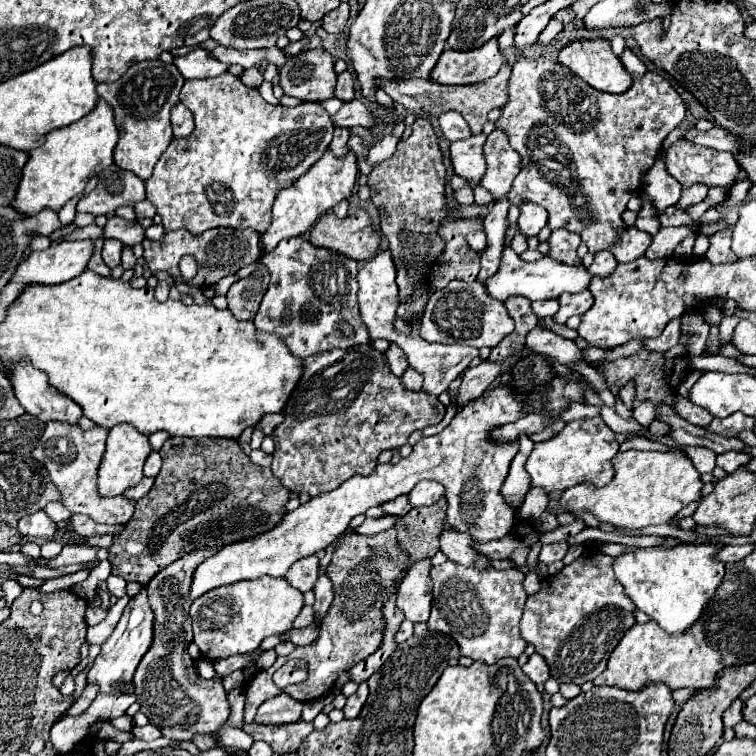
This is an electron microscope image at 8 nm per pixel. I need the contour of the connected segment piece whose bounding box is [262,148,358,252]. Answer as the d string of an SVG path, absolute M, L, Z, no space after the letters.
M328 148L326 156L318 160L318 164L314 164L314 168L310 168L310 172L302 176L302 180L296 180L290 188L284 188L282 192L278 192L278 198L272 210L274 214L272 226L264 232L264 238L262 238L264 248L270 252L272 248L276 248L280 240L304 234L320 218L320 214L332 210L338 202L352 196L356 176L358 176L358 168L356 168L354 152L350 150L344 158L336 158L334 152Z

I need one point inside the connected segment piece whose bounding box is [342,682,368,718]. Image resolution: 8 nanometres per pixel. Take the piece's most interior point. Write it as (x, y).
(354, 704)

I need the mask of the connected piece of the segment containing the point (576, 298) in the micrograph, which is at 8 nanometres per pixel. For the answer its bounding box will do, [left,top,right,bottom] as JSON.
[552,290,594,324]

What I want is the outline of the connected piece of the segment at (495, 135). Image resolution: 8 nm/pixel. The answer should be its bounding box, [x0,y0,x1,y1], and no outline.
[480,130,520,200]

